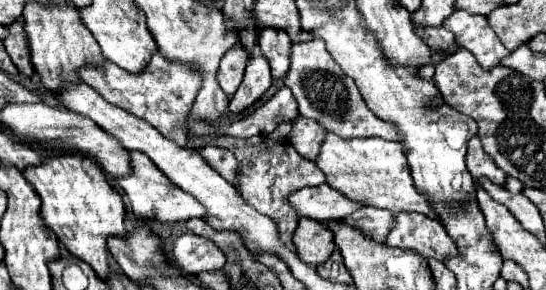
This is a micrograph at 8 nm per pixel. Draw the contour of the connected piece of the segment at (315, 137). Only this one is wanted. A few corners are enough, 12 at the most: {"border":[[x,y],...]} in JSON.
{"border":[[311,118],[293,122],[289,142],[315,160],[325,140],[325,128]]}

